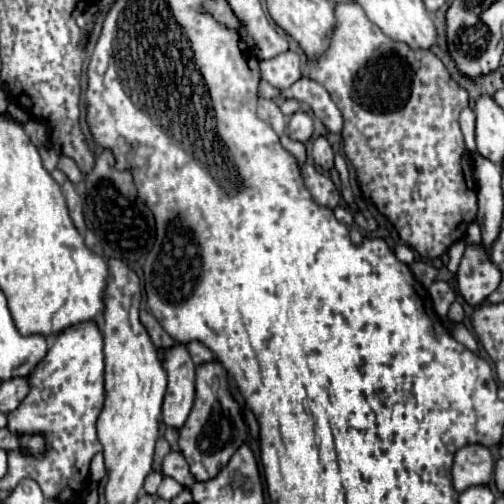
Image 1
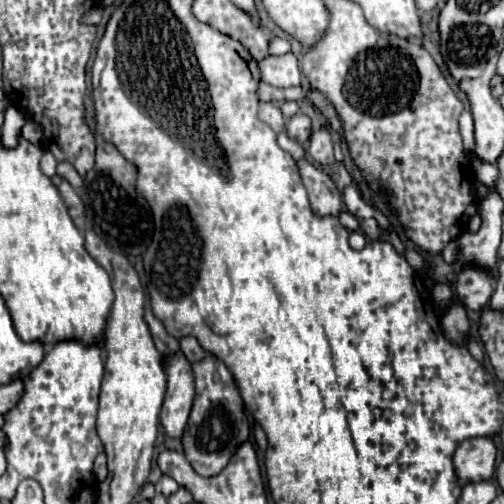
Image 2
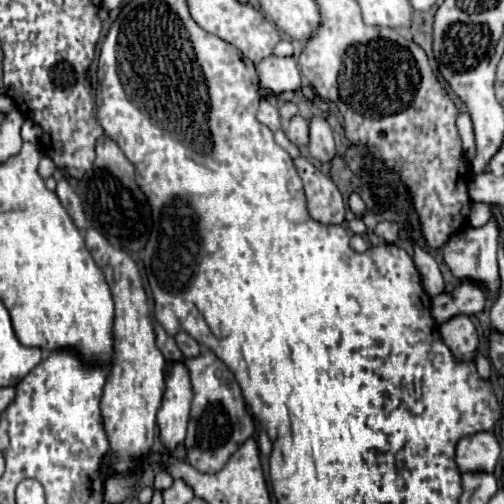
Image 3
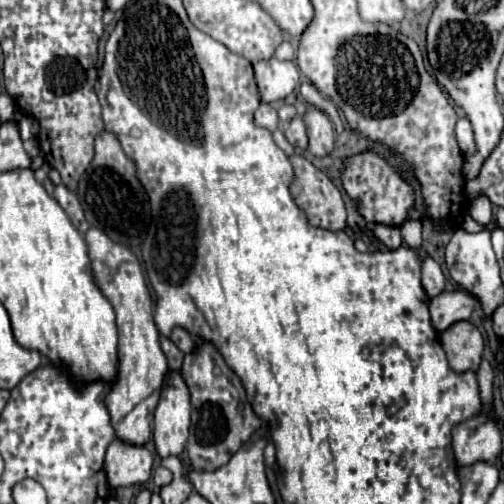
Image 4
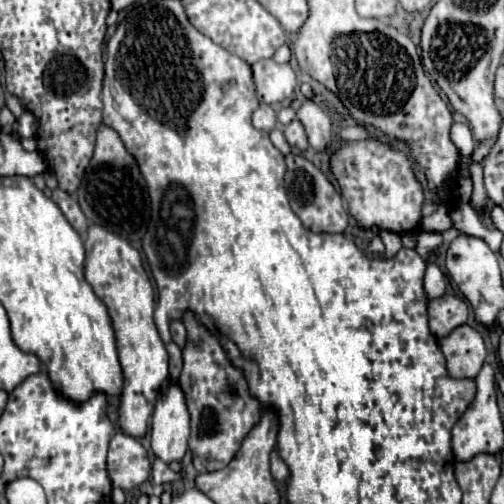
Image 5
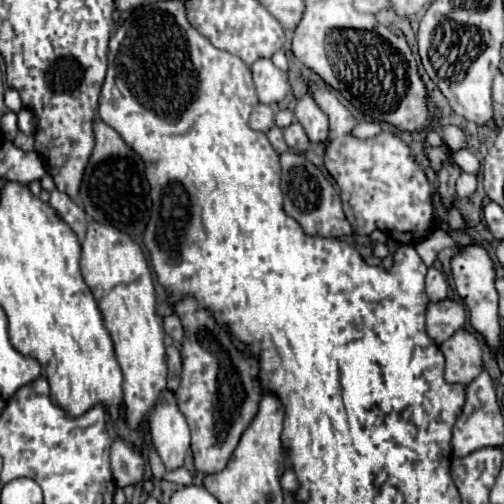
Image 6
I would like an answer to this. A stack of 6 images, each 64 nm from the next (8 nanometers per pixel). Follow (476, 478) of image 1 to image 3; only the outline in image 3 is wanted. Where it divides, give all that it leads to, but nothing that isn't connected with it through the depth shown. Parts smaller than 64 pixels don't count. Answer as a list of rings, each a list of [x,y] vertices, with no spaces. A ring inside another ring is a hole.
[[[490,430],[462,436],[456,446],[456,464],[460,472],[472,472],[472,468],[488,468],[488,472],[494,472],[498,456],[500,444]]]

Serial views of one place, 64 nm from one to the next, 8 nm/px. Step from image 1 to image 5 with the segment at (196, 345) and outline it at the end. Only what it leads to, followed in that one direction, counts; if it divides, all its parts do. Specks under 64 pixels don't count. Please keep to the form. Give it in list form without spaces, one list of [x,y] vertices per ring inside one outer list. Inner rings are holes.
[[[172,320],[170,322],[170,334],[172,334],[172,340],[182,348],[184,342],[186,342],[186,328],[180,320]]]

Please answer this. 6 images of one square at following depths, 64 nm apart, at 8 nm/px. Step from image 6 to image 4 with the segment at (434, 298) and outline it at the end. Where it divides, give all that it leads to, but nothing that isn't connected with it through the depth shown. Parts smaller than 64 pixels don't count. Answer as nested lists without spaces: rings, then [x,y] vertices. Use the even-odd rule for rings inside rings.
[[[426,258],[422,262],[422,286],[424,286],[424,290],[426,290],[426,294],[430,298],[434,298],[440,292],[444,292],[444,274],[442,274],[442,268],[432,258]]]

